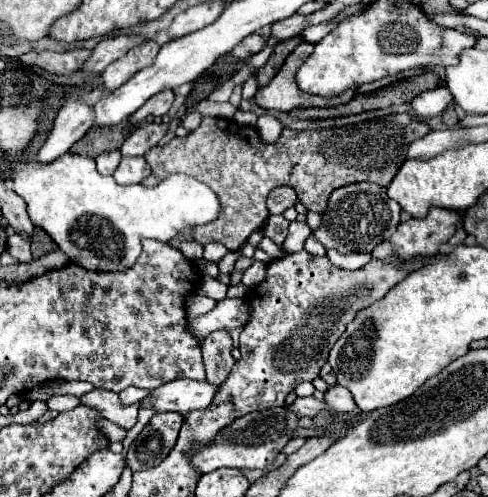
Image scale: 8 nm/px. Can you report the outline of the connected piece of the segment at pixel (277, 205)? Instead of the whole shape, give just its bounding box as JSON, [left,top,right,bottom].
[267,186,297,214]

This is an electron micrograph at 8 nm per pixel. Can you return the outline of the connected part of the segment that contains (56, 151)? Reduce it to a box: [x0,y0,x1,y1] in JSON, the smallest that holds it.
[37,98,93,164]

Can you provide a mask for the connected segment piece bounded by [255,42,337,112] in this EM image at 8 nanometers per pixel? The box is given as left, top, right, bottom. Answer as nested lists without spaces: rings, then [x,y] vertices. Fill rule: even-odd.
[[[301,42],[285,60],[279,74],[261,90],[255,94],[255,102],[265,110],[279,110],[279,112],[291,112],[295,108],[327,108],[327,104],[337,106],[335,102],[305,94],[295,84],[295,72],[305,62],[305,58],[313,52],[313,46],[307,42]]]

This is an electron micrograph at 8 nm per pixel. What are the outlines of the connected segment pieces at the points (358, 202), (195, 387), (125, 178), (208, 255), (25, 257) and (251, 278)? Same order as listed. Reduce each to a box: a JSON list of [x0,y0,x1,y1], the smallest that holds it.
[[315,182,399,254],[139,380,217,414],[113,156,151,184],[203,242,229,262],[7,234,33,262],[243,260,265,288]]

